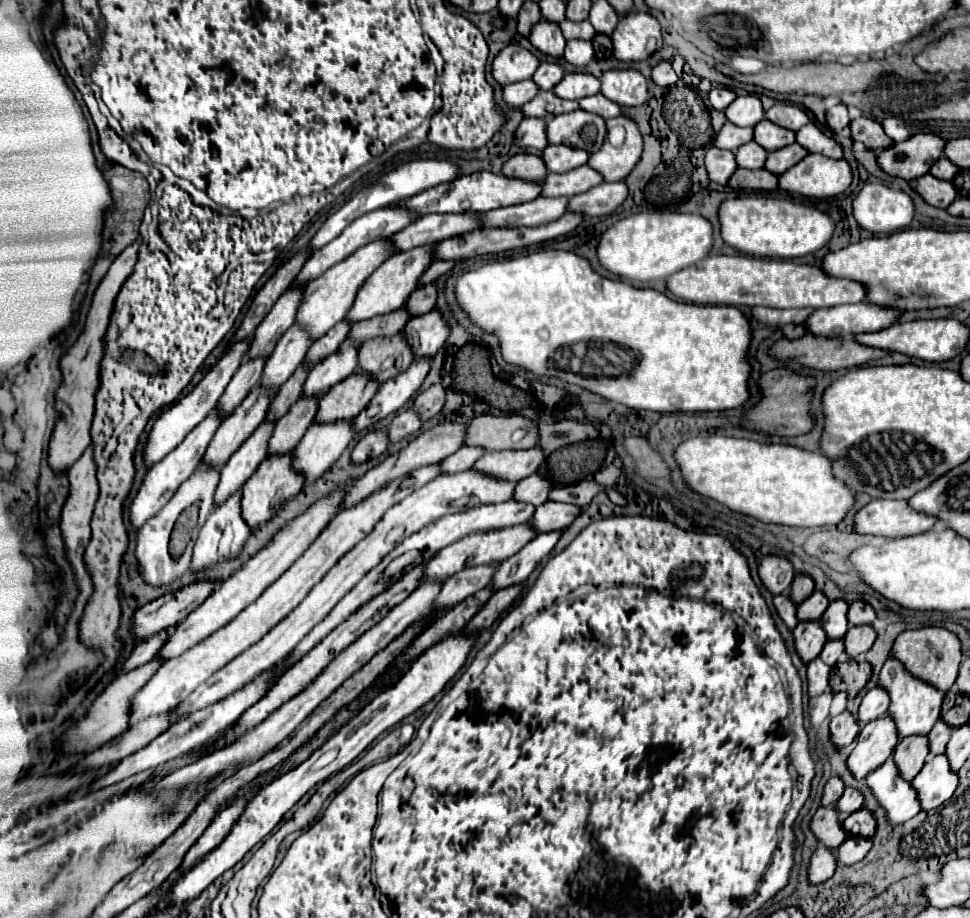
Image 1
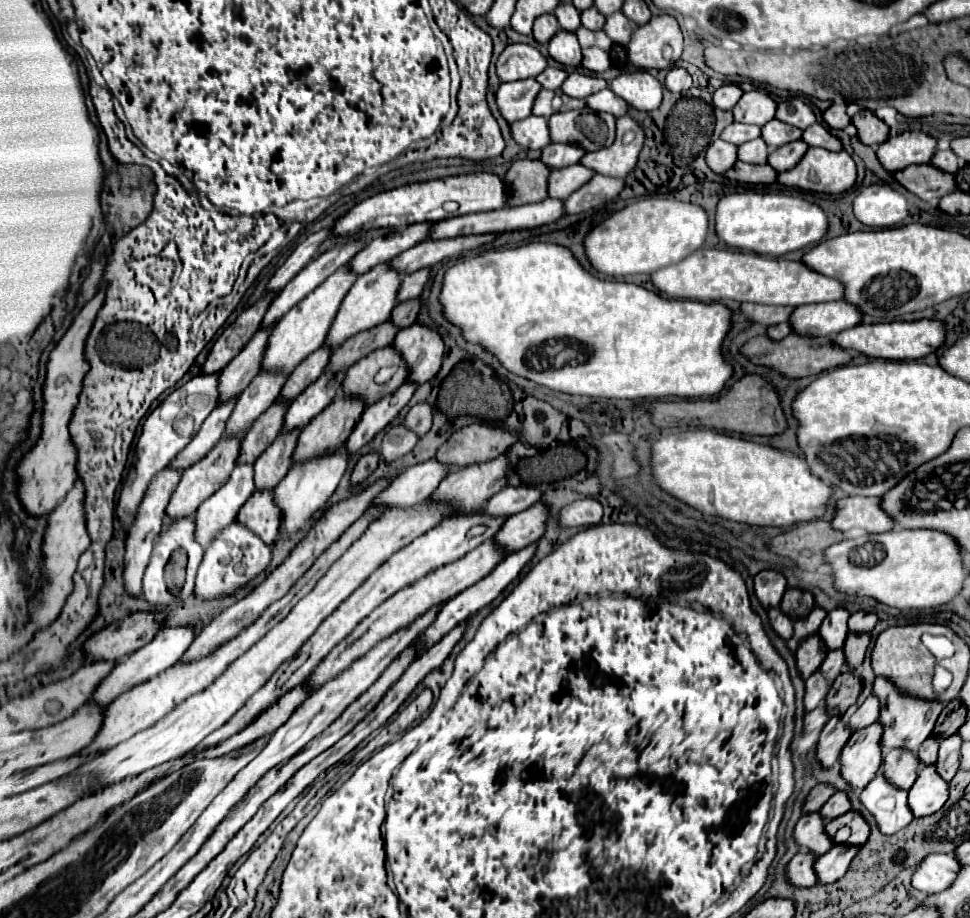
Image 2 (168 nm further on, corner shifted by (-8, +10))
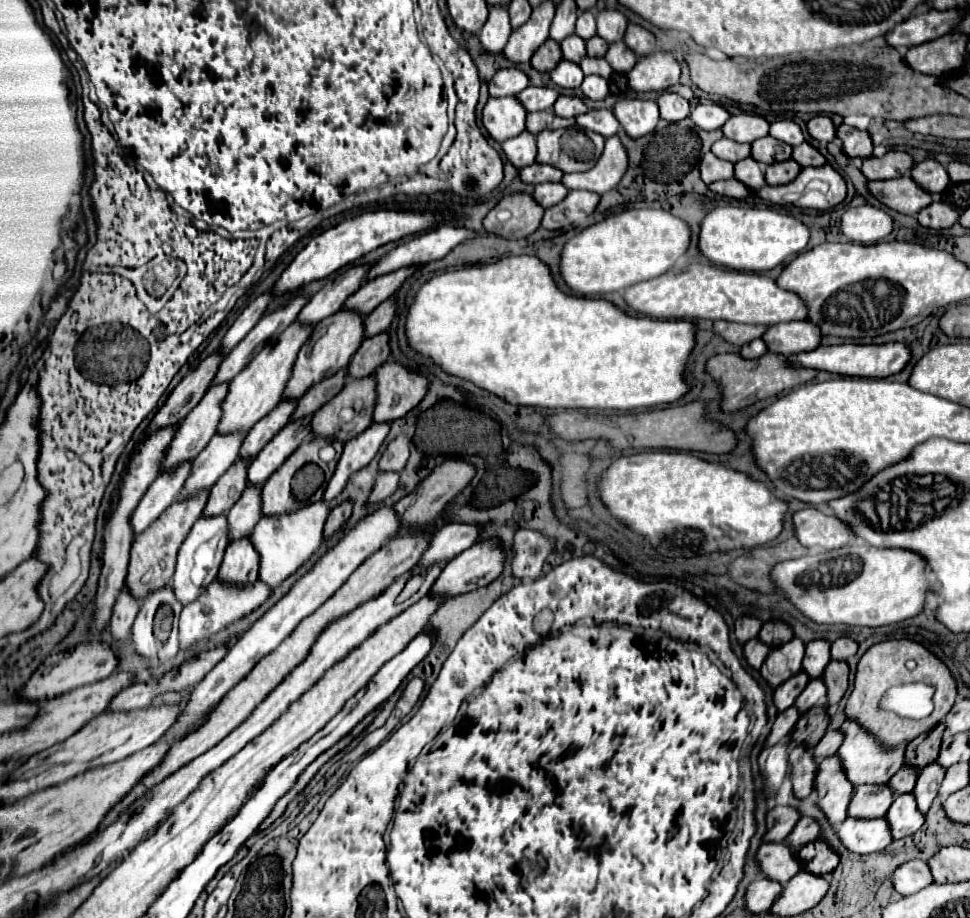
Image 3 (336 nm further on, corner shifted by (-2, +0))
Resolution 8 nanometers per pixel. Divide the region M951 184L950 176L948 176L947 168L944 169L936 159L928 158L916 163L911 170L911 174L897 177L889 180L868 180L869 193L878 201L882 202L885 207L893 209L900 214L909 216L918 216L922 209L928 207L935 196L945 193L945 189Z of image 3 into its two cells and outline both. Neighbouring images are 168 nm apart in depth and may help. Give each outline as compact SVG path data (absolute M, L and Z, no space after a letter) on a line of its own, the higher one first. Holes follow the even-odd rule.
M933 158L916 163L911 170L911 177L916 184L935 196L945 193L945 189L951 184L947 168L944 169L943 165Z
M911 174L889 180L868 180L867 187L869 193L885 207L909 216L918 216L918 213L928 207L935 197L916 184Z

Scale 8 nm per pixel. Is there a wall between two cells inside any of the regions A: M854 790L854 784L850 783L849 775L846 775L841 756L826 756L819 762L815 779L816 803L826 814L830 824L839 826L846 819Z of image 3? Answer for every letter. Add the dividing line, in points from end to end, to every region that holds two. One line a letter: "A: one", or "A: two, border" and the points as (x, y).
A: one

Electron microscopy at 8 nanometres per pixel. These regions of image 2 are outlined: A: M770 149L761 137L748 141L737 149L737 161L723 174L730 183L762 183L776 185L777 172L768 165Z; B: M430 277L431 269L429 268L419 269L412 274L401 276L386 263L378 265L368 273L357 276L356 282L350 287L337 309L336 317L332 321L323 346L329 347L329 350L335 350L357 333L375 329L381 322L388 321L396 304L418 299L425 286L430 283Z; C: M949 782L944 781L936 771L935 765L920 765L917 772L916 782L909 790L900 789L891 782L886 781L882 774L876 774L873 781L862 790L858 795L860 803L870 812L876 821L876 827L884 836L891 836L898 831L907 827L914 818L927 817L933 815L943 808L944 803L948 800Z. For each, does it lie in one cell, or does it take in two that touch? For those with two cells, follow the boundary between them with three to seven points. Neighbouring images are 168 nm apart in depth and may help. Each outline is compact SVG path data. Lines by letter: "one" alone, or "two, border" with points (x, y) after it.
A: two, border (737, 160), (755, 164), (766, 163)
B: two, border (401, 276), (395, 296), (397, 303)
C: two, border (908, 790), (907, 806), (914, 817)

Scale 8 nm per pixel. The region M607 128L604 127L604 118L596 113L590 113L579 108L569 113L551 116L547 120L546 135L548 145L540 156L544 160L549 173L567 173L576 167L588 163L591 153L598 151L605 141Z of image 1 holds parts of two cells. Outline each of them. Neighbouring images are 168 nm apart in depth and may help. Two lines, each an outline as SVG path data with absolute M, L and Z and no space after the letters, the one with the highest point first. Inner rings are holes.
M582 108L551 116L546 126L549 144L577 147L588 154L600 149L602 142L605 141L606 131L603 117Z
M548 144L540 156L544 160L549 173L567 173L576 167L588 163L590 154L577 147L562 144Z

